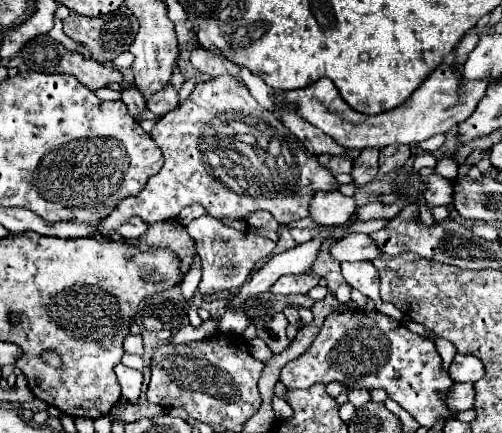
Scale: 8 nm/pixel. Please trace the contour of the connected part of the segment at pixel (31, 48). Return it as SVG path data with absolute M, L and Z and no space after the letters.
M48 33L46 35L40 35L40 37L34 37L32 41L28 41L24 45L24 49L20 51L20 57L22 61L32 69L32 71L40 71L40 73L66 73L66 75L72 75L76 77L80 83L84 83L90 91L96 91L100 87L106 87L108 83L122 83L124 81L124 75L120 71L116 71L114 67L110 65L102 65L94 59L86 59L82 57L80 53L72 53L68 49L64 49L60 43L56 43Z

